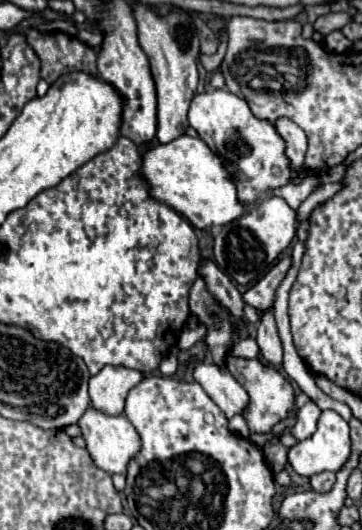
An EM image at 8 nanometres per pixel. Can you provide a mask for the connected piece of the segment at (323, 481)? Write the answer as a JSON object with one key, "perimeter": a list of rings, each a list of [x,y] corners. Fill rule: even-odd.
{"perimeter":[[[324,472],[324,474],[316,474],[310,478],[310,484],[316,492],[330,492],[332,486],[336,482],[336,474],[334,472]]]}

